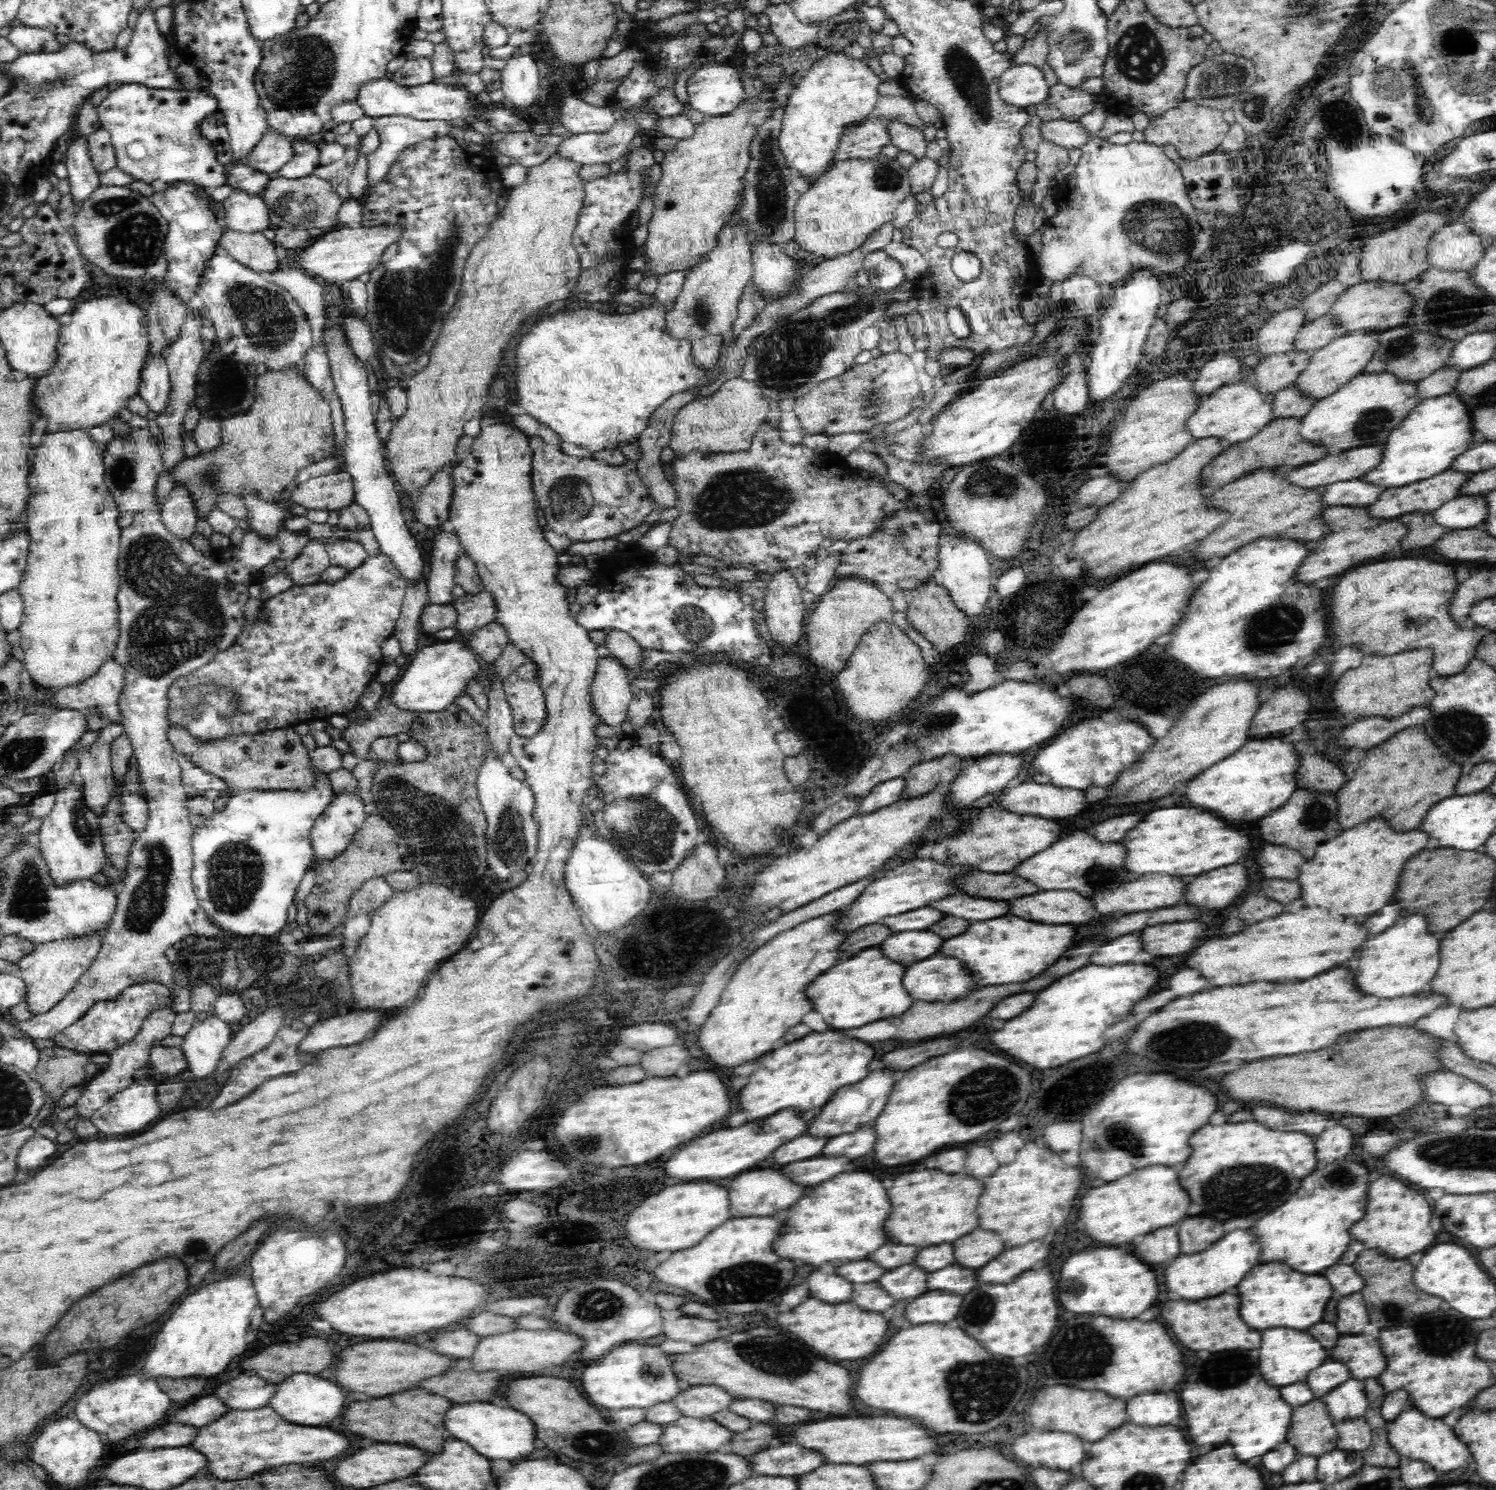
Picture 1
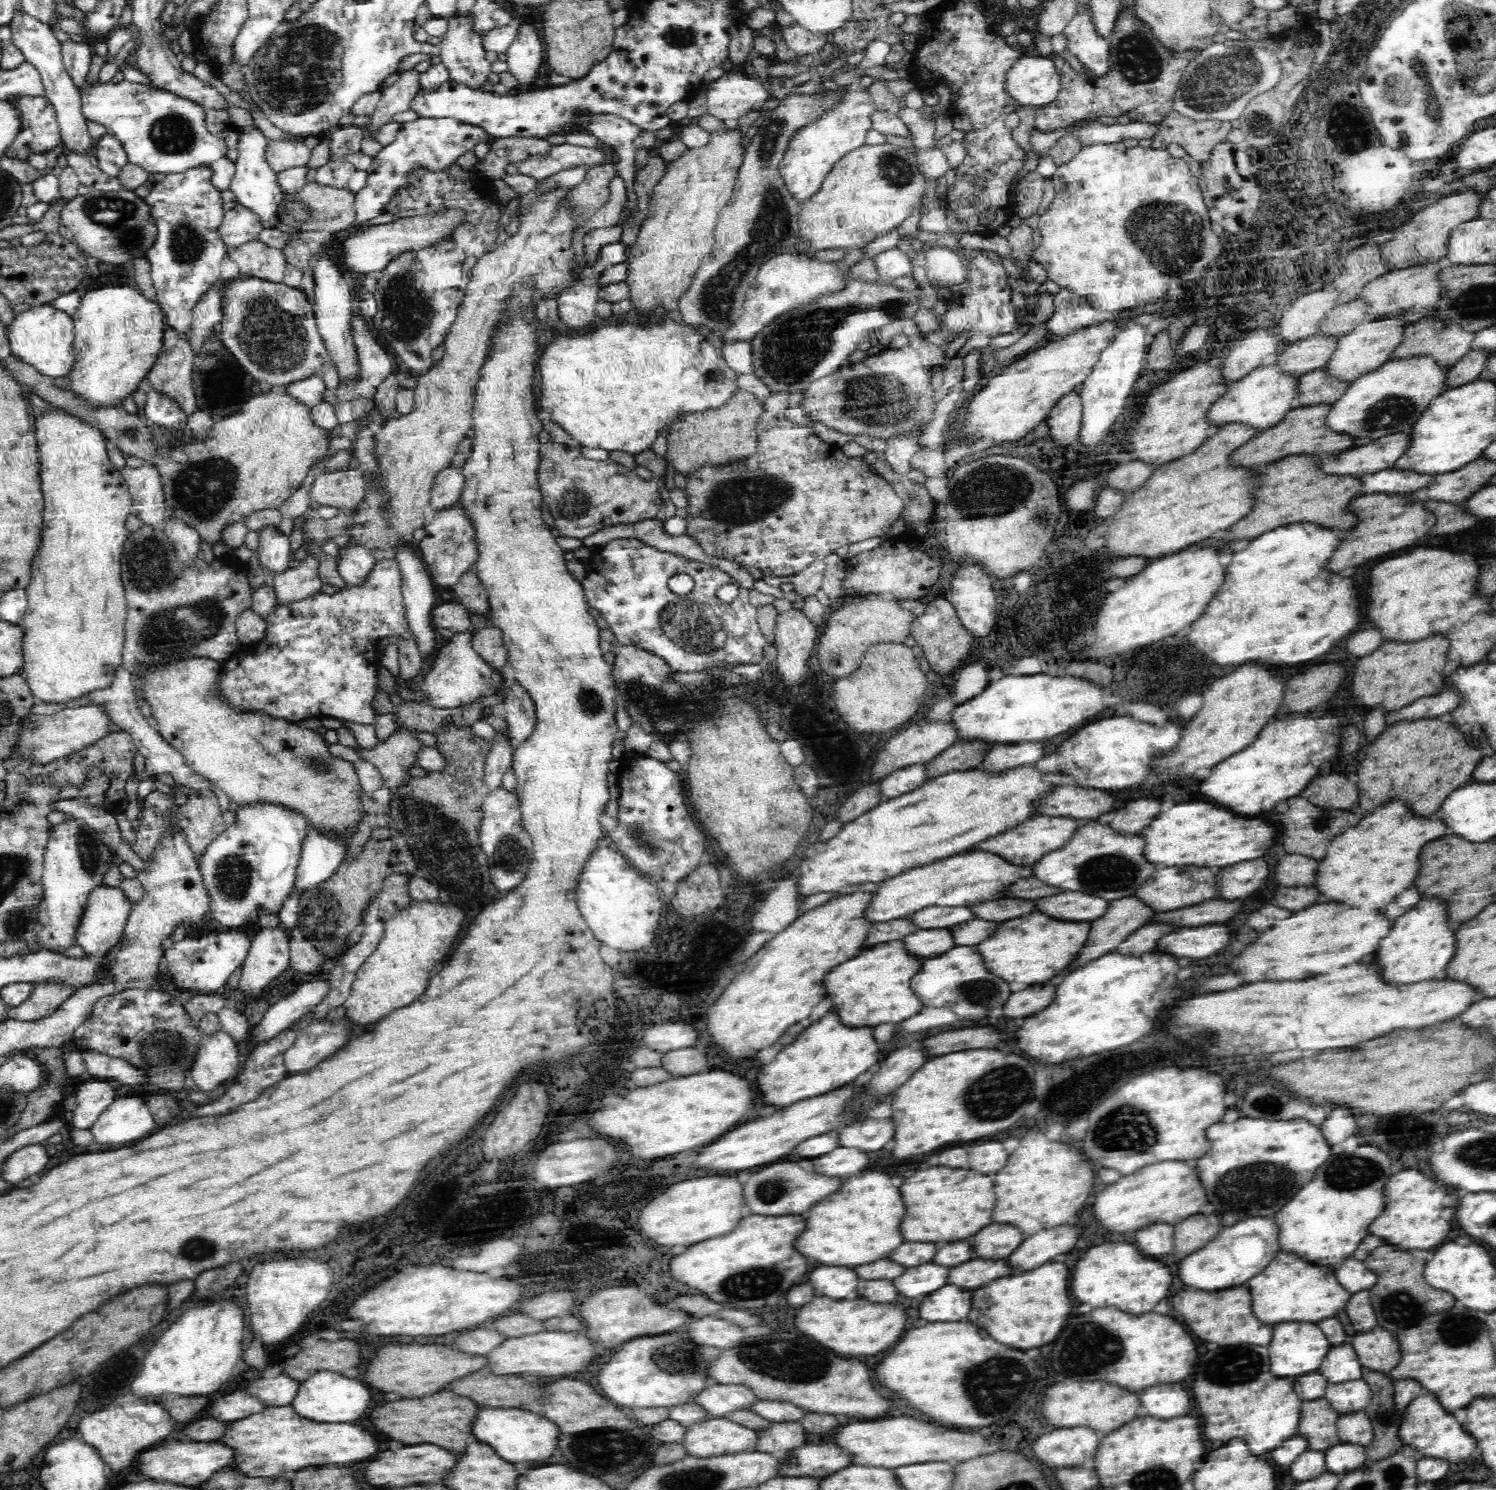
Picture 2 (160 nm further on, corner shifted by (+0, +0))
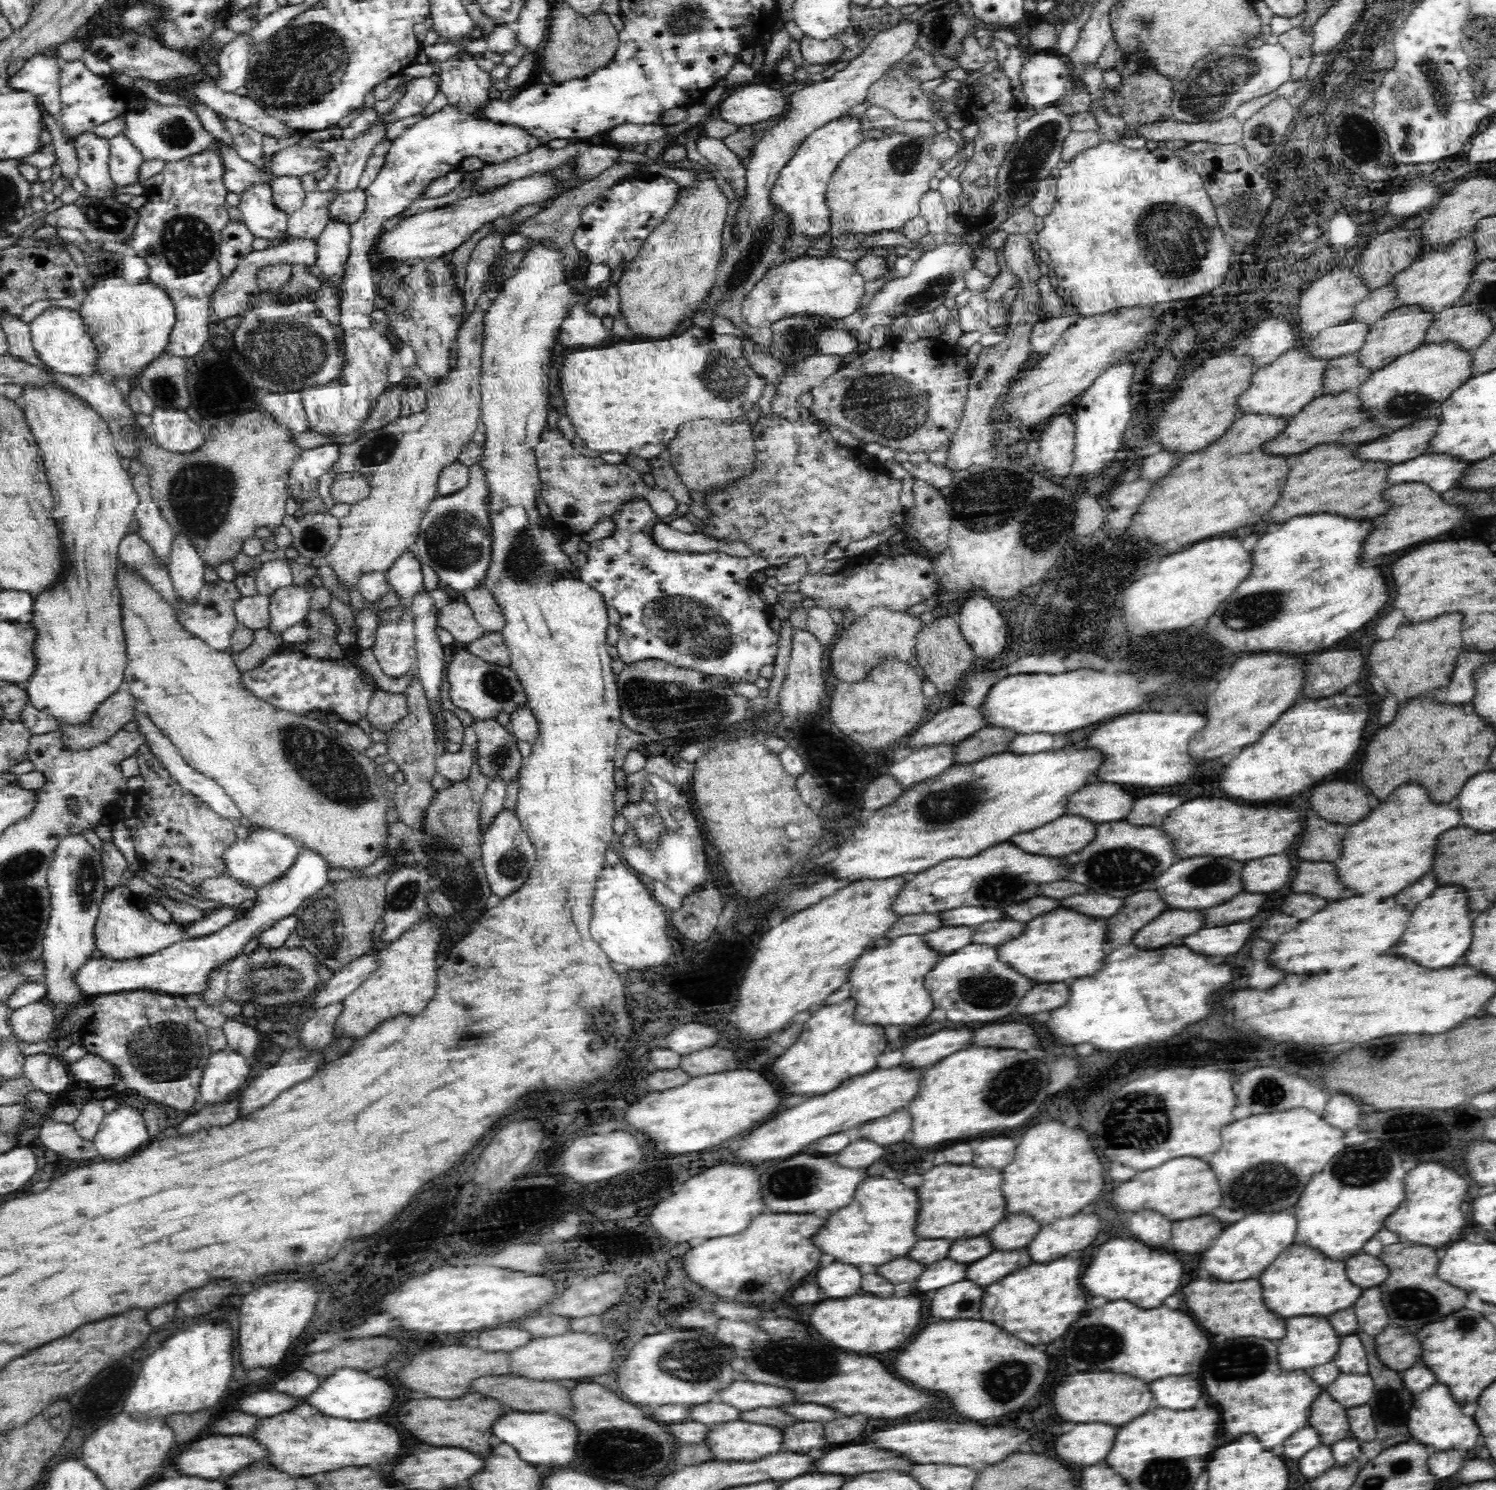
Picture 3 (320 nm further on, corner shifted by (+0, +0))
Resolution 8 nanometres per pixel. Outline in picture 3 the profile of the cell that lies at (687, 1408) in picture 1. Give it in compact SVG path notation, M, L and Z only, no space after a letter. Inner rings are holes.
M734 1382L728 1388L719 1390L718 1398L720 1403L726 1402L730 1407L734 1407L738 1411L754 1410L755 1408L778 1408L784 1404L792 1404L794 1400L790 1400L790 1396L786 1396L786 1388L774 1388L770 1384L754 1384L754 1382Z

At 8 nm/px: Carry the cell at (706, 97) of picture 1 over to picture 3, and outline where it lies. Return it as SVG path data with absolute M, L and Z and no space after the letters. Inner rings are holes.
M769 82L742 84L732 90L718 106L720 116L728 123L737 125L758 124L774 120L787 108L787 92L774 90Z

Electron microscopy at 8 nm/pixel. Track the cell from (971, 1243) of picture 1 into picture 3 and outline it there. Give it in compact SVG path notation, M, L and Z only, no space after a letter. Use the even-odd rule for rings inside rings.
M1006 1216L988 1232L988 1236L996 1250L1018 1250L1026 1248L1038 1232L1040 1228L1034 1224L1034 1220L1026 1220L1026 1216Z

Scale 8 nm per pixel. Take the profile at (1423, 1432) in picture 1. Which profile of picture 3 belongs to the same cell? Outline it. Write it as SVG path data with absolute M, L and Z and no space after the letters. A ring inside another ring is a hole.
M1434 1384L1416 1396L1408 1420L1406 1426L1413 1440L1418 1440L1423 1446L1430 1446L1435 1451L1448 1451L1450 1448L1470 1450L1476 1446L1480 1436L1478 1426L1474 1424L1474 1416L1464 1416L1462 1404L1454 1404L1454 1400L1450 1400L1450 1392L1446 1392L1442 1384Z

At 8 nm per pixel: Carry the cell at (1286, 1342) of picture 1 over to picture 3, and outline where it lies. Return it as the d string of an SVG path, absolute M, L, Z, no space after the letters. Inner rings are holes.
M1296 1316L1286 1322L1286 1328L1288 1328L1288 1332L1278 1344L1278 1352L1280 1352L1278 1358L1280 1358L1282 1370L1290 1372L1290 1370L1314 1368L1330 1362L1334 1358L1334 1354L1338 1352L1340 1336L1336 1334L1336 1330L1332 1328L1332 1324L1326 1316Z

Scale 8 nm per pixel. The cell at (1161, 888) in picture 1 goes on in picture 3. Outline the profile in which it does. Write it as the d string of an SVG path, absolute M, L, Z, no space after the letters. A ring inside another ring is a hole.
M1198 856L1194 860L1178 860L1156 880L1156 890L1164 898L1164 902L1172 908L1184 908L1184 910L1210 908L1210 906L1222 904L1222 900L1230 900L1230 896L1236 896L1238 892L1242 892L1242 888L1244 888L1242 876L1240 876L1242 868L1244 868L1244 862L1210 860L1210 856Z

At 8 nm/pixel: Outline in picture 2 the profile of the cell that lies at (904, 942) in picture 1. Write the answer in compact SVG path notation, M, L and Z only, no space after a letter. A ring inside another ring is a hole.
M916 930L904 938L906 950L920 958L934 958L954 946L954 938L950 930Z

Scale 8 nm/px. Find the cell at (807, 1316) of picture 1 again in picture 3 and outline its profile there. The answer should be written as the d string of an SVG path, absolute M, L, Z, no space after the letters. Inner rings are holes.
M856 1294L840 1300L824 1300L816 1304L810 1324L816 1332L820 1332L826 1340L836 1346L858 1352L858 1354L876 1354L896 1348L914 1336L918 1324L922 1320L922 1300L918 1296L872 1296L872 1294Z

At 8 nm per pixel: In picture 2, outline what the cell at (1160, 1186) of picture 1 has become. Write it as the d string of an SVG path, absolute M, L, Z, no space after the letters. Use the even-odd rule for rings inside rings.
M1170 1160L1140 1168L1138 1172L1120 1178L1116 1184L1106 1186L1094 1202L1094 1214L1112 1232L1130 1232L1154 1222L1178 1224L1180 1220L1198 1214L1198 1208L1206 1204L1206 1192L1198 1188L1194 1180L1194 1168L1182 1160Z

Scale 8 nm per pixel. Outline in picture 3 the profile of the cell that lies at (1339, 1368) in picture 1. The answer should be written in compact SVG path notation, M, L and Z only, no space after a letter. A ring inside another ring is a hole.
M1356 1333L1349 1334L1342 1338L1340 1350L1334 1356L1336 1366L1344 1374L1368 1374L1369 1364L1366 1349L1362 1344L1362 1339Z

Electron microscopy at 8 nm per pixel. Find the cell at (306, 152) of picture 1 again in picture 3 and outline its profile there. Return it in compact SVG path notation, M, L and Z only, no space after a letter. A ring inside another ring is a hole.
M298 176L275 177L271 189L273 203L288 215L291 215L303 205L307 195Z

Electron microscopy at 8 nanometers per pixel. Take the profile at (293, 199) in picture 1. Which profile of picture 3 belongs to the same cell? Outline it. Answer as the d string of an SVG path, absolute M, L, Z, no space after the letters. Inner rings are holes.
M360 188L338 192L327 204L327 220L354 224L364 214L366 202L366 193Z

